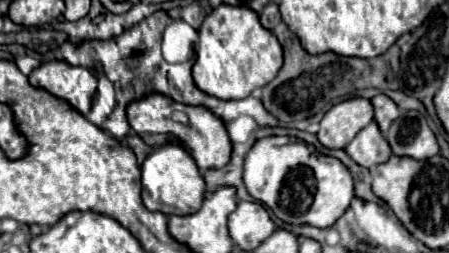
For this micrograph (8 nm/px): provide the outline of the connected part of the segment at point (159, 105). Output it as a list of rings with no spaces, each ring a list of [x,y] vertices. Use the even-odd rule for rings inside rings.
[[[157,92],[141,98],[141,100],[133,100],[129,106],[127,106],[127,118],[129,118],[129,124],[131,128],[149,144],[149,146],[161,146],[161,144],[179,144],[183,146],[191,156],[193,160],[197,162],[199,170],[205,172],[209,168],[221,168],[229,162],[231,158],[231,140],[225,132],[225,126],[223,122],[213,114],[209,112],[207,108],[201,108],[201,106],[189,106],[189,104],[179,104],[175,100],[169,100],[169,96],[161,96]],[[175,110],[181,110],[187,114],[189,118],[189,124],[181,124],[181,122],[175,122],[171,118],[171,114]]]

